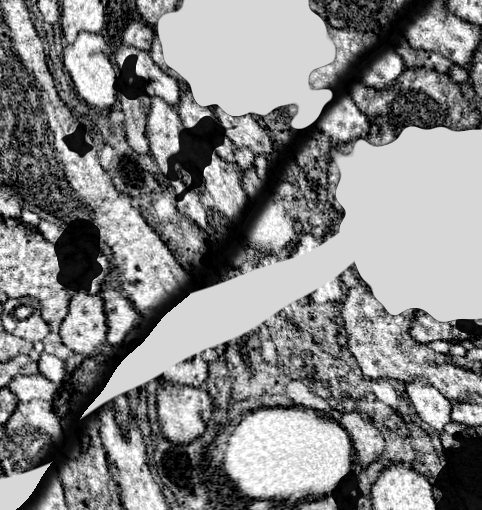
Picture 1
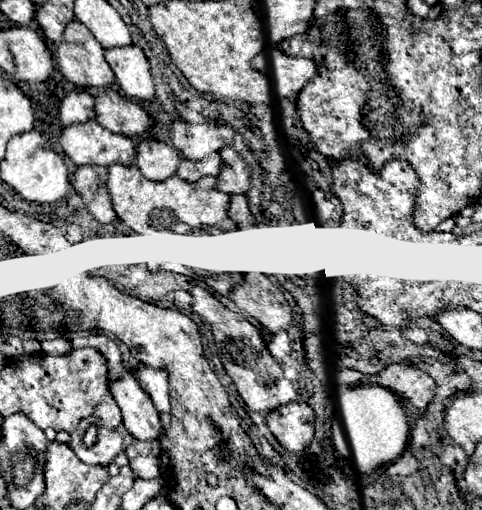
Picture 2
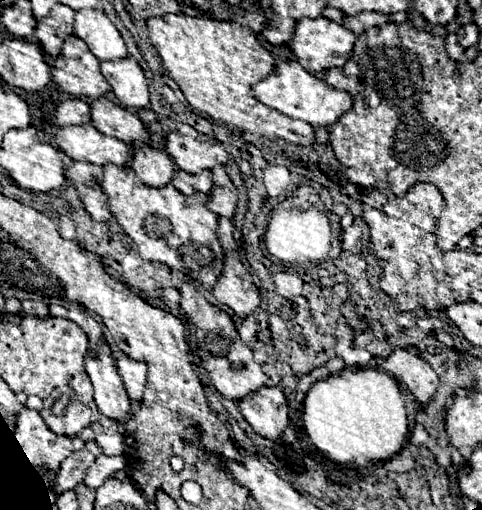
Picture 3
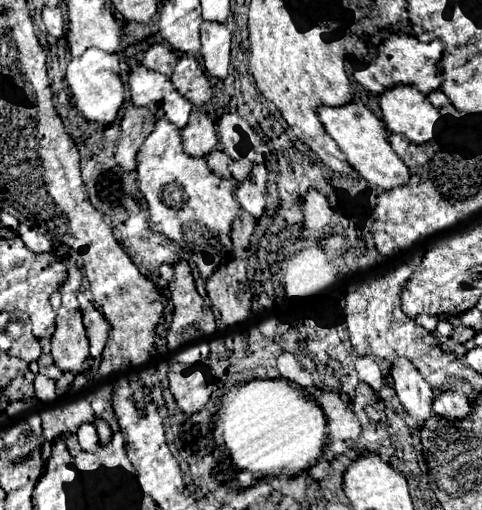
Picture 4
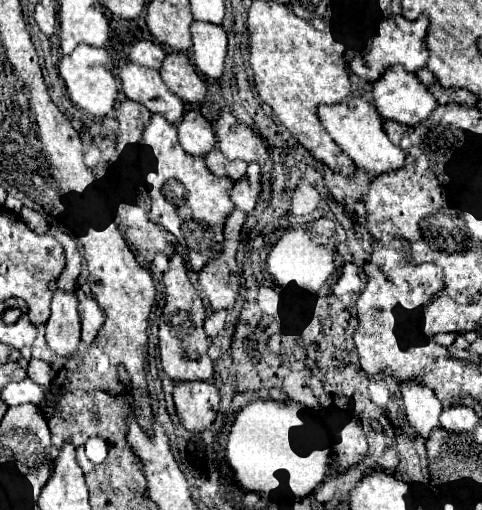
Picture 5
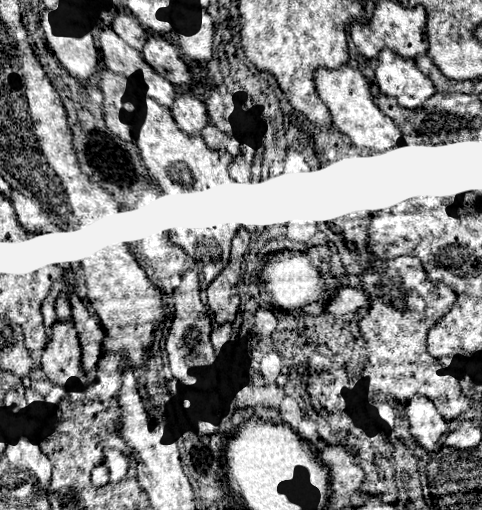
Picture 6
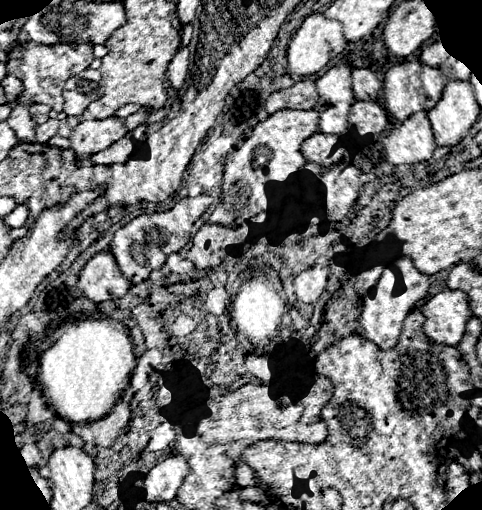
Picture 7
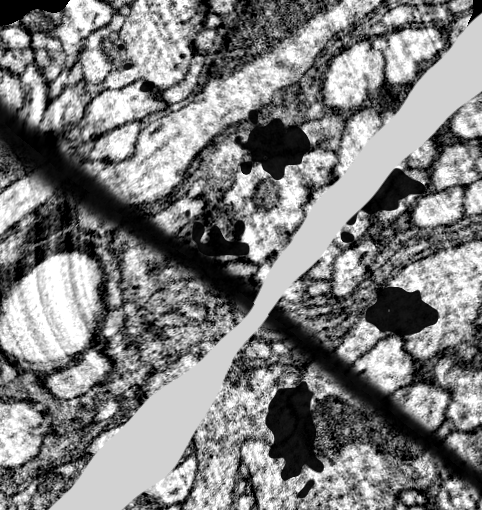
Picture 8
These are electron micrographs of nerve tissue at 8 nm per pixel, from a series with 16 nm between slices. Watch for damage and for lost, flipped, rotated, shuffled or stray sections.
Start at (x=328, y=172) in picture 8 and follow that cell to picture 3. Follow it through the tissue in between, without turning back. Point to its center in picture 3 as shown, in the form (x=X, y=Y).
(x=168, y=226)

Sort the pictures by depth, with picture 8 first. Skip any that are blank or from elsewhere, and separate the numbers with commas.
8, 3, 2, 5, 1, 4, 7, 6

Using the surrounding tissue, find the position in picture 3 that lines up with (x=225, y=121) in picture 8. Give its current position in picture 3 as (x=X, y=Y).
(x=106, y=277)

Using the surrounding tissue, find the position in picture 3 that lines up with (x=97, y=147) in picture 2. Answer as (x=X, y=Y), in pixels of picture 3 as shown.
(x=91, y=147)

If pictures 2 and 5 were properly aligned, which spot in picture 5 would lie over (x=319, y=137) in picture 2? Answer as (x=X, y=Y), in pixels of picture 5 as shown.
(x=377, y=220)

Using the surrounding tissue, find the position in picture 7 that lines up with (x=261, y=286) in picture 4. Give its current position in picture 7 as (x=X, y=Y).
(x=231, y=269)

